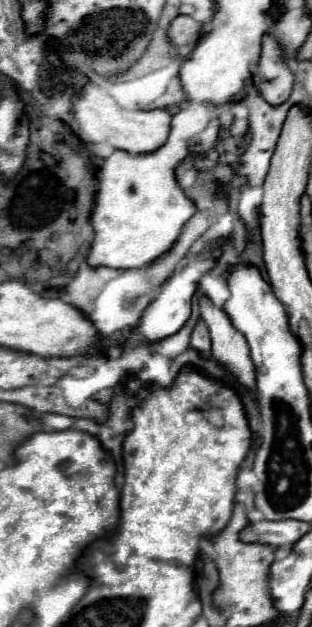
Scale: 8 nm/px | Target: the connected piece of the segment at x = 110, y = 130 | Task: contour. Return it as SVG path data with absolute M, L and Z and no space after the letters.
M88 82L80 98L74 100L74 120L80 130L80 138L94 144L108 144L114 150L124 150L132 156L156 152L170 134L172 116L166 110L124 110L112 96L96 82Z

